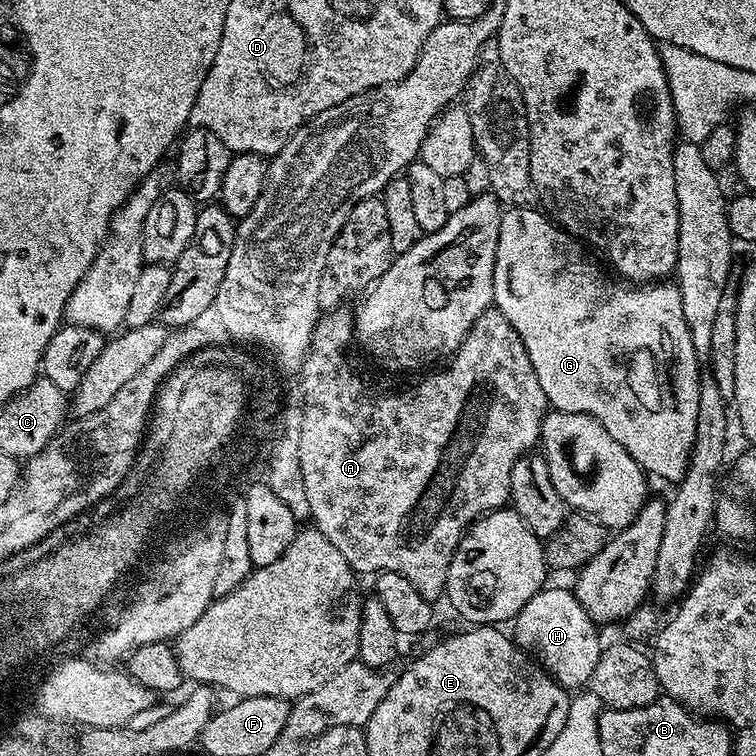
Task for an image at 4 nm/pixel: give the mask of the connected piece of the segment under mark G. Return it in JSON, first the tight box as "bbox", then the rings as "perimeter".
{"bbox":[494,207,702,482],"perimeter":[[[539,207],[508,208],[500,217],[498,230],[498,254],[494,262],[494,307],[506,318],[506,322],[510,322],[514,330],[518,330],[526,346],[526,354],[530,354],[534,374],[538,374],[538,382],[553,409],[588,413],[606,428],[607,433],[615,441],[622,444],[622,449],[626,450],[626,453],[634,458],[646,473],[661,476],[664,480],[672,480],[671,482],[679,482],[684,479],[684,472],[688,469],[690,449],[696,437],[702,371],[694,354],[694,342],[690,342],[690,330],[686,326],[686,318],[682,318],[682,294],[672,282],[653,282],[643,286],[604,289],[604,276],[600,273],[599,266],[584,251],[586,248],[581,241],[565,232]]]}

